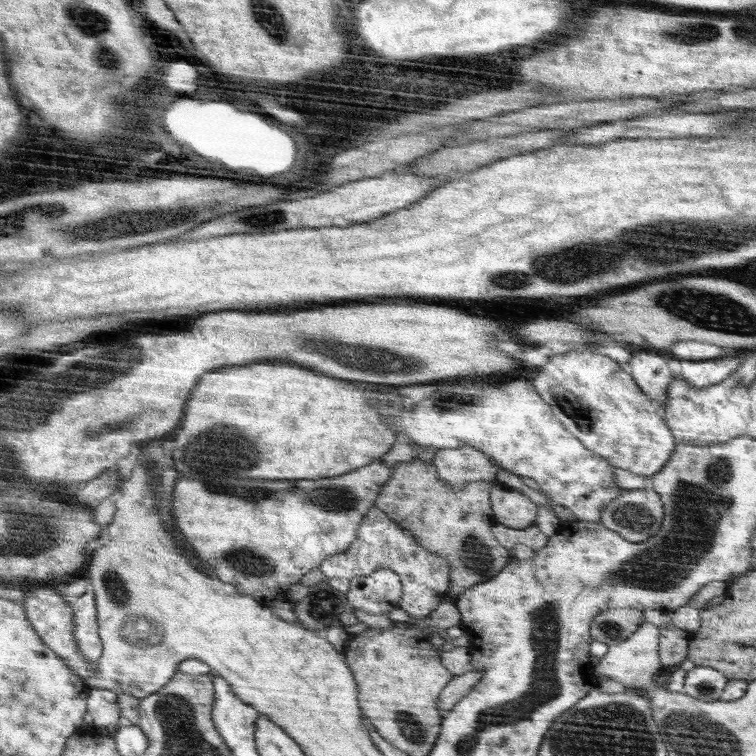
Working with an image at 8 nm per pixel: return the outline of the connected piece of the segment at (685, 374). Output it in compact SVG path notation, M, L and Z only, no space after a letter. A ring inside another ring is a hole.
M744 356L725 357L706 361L680 362L680 374L690 386L708 388L732 376L732 373L741 366Z

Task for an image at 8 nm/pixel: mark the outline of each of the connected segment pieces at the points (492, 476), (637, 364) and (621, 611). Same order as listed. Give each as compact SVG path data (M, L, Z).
M466 444L460 448L437 449L433 462L438 478L446 486L458 490L464 488L468 482L476 482L476 480L495 481L499 469L490 462L486 454Z
M634 352L628 362L630 375L637 380L642 392L658 400L658 406L664 406L668 400L668 388L676 374L670 370L667 364L666 354L662 352Z
M616 608L602 611L590 623L589 633L594 641L610 647L617 646L630 638L644 623L642 610L636 608Z

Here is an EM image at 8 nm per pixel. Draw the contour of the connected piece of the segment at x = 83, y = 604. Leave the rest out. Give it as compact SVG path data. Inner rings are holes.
M93 592L82 594L76 602L70 602L74 608L74 642L80 650L80 656L95 664L102 654L102 640L98 636L98 616Z

